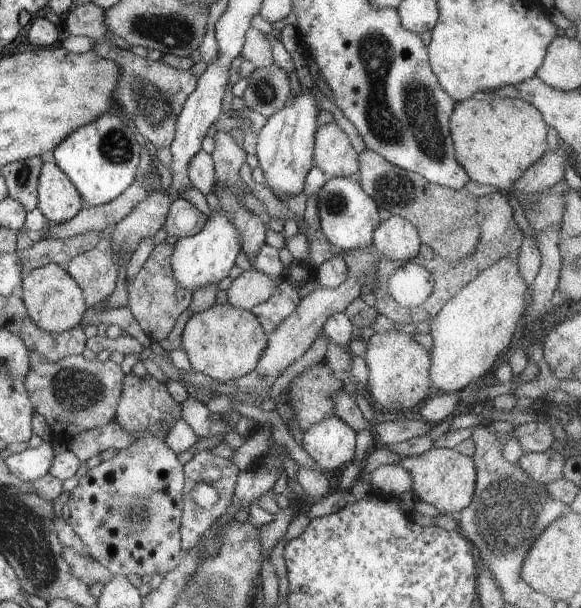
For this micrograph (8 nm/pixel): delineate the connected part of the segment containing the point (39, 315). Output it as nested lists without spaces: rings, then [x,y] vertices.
[[[50,263],[30,271],[21,282],[21,299],[28,311],[28,316],[38,328],[51,333],[61,333],[79,324],[84,311],[88,308],[82,289],[78,283],[60,266]]]

